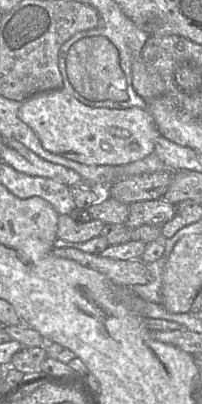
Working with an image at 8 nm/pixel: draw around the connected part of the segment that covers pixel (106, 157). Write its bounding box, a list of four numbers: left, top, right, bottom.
[18,89,160,166]

